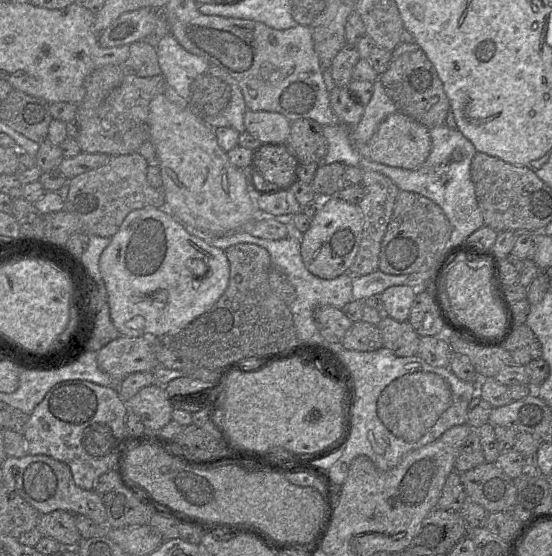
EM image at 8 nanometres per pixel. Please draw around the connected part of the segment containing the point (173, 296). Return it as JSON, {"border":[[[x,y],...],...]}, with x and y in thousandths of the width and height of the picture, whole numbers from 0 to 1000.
{"border":[[[263,371],[237,379],[187,450],[179,482],[188,504],[199,568],[219,604],[292,610],[337,588],[375,559],[408,525],[417,477],[408,450],[344,421],[301,374]]]}

